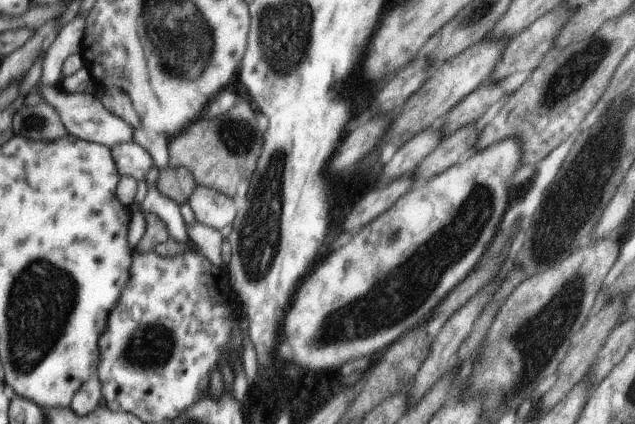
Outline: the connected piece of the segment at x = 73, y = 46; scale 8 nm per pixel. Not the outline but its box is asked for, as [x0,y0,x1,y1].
[43,18,86,85]

